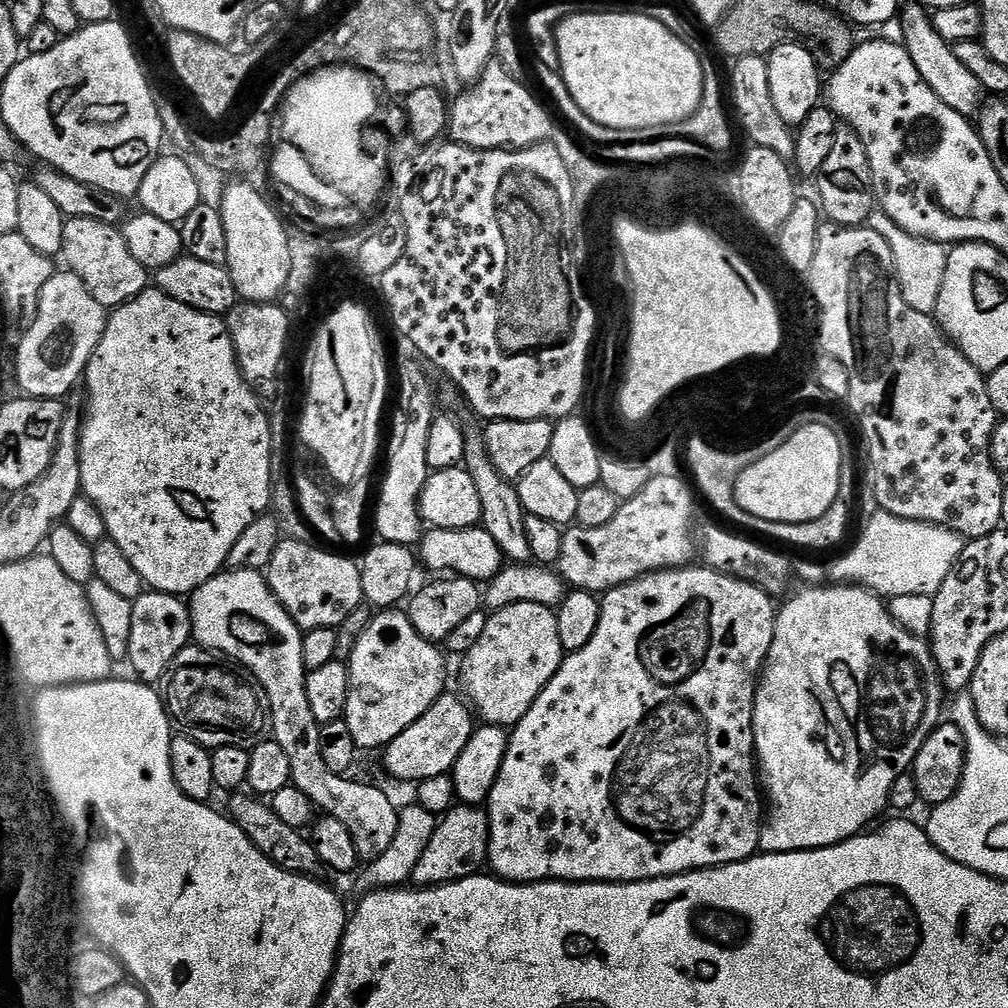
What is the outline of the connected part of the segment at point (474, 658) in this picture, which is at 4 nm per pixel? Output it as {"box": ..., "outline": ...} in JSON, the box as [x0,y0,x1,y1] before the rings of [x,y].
{"box":[460,602,565,730],"outline":[[[518,602],[495,609],[488,617],[486,630],[482,630],[482,638],[474,642],[471,650],[463,653],[464,665],[460,668],[460,684],[465,692],[463,695],[483,723],[497,724],[505,730],[511,729],[524,717],[526,710],[534,706],[538,694],[542,694],[550,678],[554,678],[554,674],[560,669],[565,655],[562,642],[558,638],[558,622],[553,609],[534,602]]]}

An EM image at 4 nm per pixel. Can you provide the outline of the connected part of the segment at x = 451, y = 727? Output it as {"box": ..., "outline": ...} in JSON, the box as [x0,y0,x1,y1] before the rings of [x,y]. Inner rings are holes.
{"box":[383,695,474,782],"outline":[[[440,695],[430,710],[414,722],[414,726],[406,726],[406,730],[402,730],[402,734],[398,734],[398,738],[383,749],[384,768],[394,779],[419,782],[426,778],[447,776],[458,762],[458,754],[466,750],[466,742],[470,742],[474,731],[474,712],[459,695],[448,695]]]}

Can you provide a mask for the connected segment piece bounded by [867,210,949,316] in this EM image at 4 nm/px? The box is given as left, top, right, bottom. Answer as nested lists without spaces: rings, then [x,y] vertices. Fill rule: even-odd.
[[[873,210],[869,214],[867,227],[882,234],[882,238],[886,238],[886,246],[890,246],[902,298],[906,298],[906,303],[914,310],[932,316],[938,306],[938,293],[942,290],[942,278],[946,278],[949,249],[936,240],[924,240],[921,236],[902,230],[902,226],[894,222],[894,218],[890,218],[885,212],[879,210]]]

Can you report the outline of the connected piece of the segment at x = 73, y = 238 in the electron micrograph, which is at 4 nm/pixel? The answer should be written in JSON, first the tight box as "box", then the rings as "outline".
{"box":[62,217,150,310],"outline":[[[67,217],[62,230],[62,260],[65,260],[67,271],[82,278],[82,286],[94,294],[105,310],[120,308],[150,286],[150,273],[147,268],[130,254],[126,247],[126,238],[117,225],[98,222],[98,218]]]}

